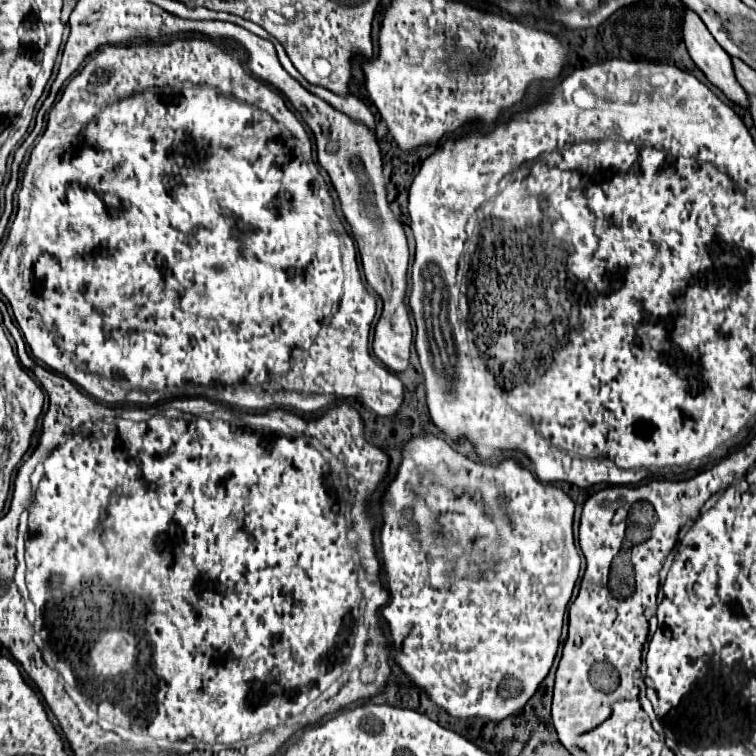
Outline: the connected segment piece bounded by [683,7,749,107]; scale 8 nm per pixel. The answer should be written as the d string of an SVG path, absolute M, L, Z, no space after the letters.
M689 7L683 9L683 41L693 63L705 73L705 77L715 87L725 91L733 103L747 107L747 93L733 75L731 57L725 55L717 43L713 43L713 35L709 35L705 23L701 23L701 17L695 15Z

